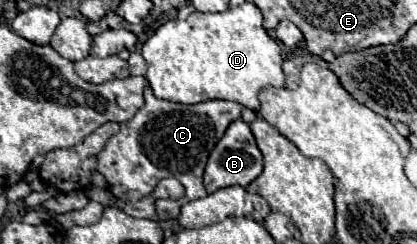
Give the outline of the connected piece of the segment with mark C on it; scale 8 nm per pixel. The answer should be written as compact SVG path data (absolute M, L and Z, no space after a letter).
M145 85L143 95L145 95L145 105L135 113L135 117L131 121L121 125L119 133L113 135L111 141L107 141L105 149L97 155L97 159L99 159L97 161L97 171L101 171L105 175L109 191L121 201L139 201L139 199L151 195L157 181L163 179L163 177L175 177L177 181L181 181L181 185L185 187L185 197L181 197L177 201L171 201L171 199L157 199L155 201L159 219L169 221L169 219L175 219L179 215L181 205L207 195L207 191L203 191L203 167L207 163L209 151L223 137L229 123L241 117L243 105L235 103L235 101L205 101L205 103L185 107L181 103L171 103L171 101L157 99L153 95L153 91L149 89L149 85Z

